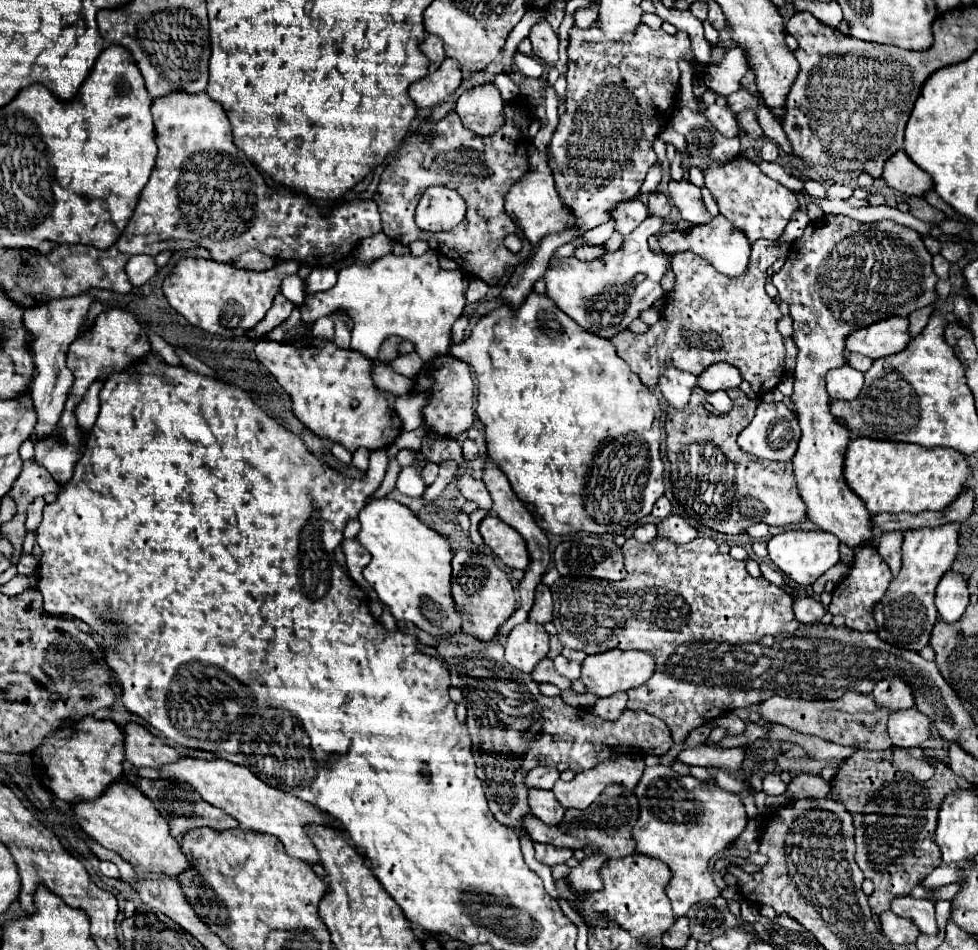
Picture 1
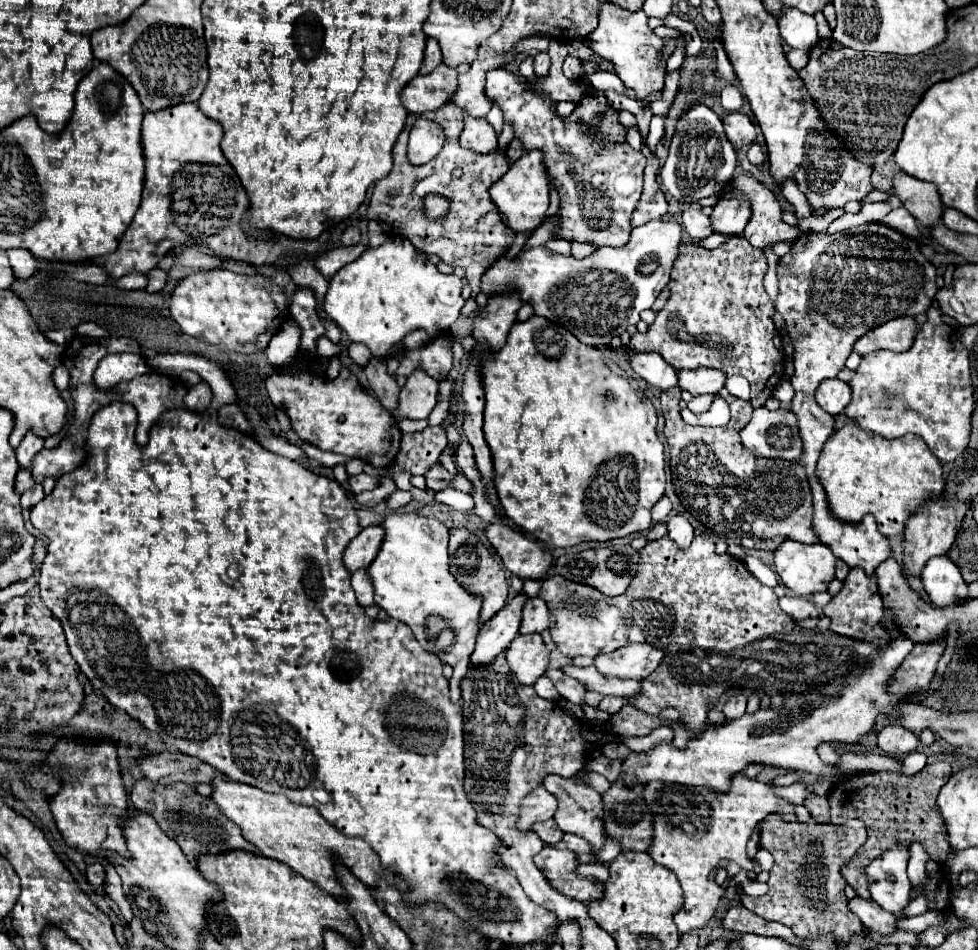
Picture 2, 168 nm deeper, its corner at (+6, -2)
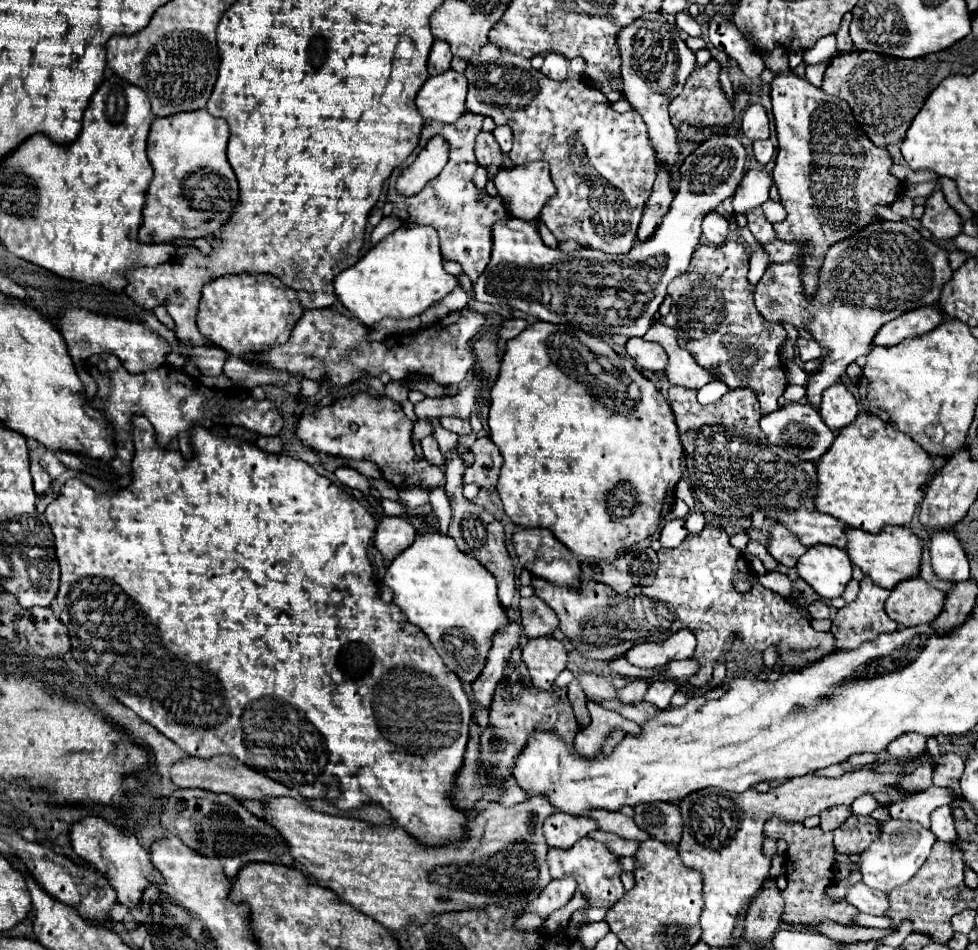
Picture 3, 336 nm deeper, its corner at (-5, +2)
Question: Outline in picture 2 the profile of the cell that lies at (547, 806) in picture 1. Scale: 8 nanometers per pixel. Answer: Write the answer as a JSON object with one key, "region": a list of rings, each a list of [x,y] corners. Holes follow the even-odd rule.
{"region":[[[553,819],[533,825],[533,831],[543,839],[545,845],[555,845],[555,843],[559,843],[561,837],[563,837],[563,831],[557,827],[557,823],[555,823]]]}

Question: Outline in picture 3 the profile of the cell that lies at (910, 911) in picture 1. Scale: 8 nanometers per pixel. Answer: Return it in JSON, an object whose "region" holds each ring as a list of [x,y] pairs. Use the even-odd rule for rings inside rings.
{"region":[[[888,817],[886,821],[880,821],[878,829],[882,831],[880,837],[872,841],[864,851],[858,853],[860,855],[858,863],[860,863],[864,883],[888,895],[894,887],[904,885],[908,879],[912,879],[918,873],[918,869],[928,859],[936,837],[930,829],[922,827],[916,821],[902,821],[902,819],[892,819],[892,817]]]}

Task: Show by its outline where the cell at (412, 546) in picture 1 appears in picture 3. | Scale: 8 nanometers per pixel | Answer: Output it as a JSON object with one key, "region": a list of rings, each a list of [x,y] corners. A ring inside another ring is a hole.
{"region":[[[424,525],[422,533],[416,535],[416,541],[390,563],[382,583],[394,591],[394,603],[408,615],[412,625],[426,633],[438,655],[444,659],[446,667],[454,671],[462,683],[474,683],[484,669],[494,635],[508,623],[506,609],[500,605],[496,595],[496,579],[492,573],[488,573],[488,569],[484,569],[474,557],[464,555],[452,537],[440,535],[438,529]],[[454,629],[460,629],[466,635],[454,635]]]}

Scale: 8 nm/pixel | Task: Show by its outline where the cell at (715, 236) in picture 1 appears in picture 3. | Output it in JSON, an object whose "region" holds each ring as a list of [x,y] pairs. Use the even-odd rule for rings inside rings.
{"region":[[[766,167],[746,171],[746,175],[742,177],[742,181],[734,193],[734,211],[746,213],[748,209],[768,201],[772,183],[774,183],[772,175],[768,173]]]}

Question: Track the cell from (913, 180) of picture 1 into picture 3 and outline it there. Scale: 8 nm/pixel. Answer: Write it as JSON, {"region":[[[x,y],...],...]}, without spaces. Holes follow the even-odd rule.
{"region":[[[934,191],[926,201],[926,211],[920,219],[922,227],[928,229],[936,239],[954,239],[962,233],[960,215],[946,203],[942,191]]]}

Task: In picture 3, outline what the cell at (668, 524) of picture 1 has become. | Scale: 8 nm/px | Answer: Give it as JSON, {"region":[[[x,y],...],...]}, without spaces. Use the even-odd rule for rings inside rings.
{"region":[[[690,513],[686,517],[686,529],[688,529],[688,533],[700,533],[704,529],[704,523],[706,523],[706,519],[704,519],[702,513]]]}

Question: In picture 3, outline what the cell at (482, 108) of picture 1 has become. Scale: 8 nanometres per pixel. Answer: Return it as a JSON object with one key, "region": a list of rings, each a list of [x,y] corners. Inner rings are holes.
{"region":[[[480,133],[478,139],[476,139],[476,159],[478,159],[478,165],[486,167],[486,173],[488,173],[488,181],[502,169],[502,163],[504,163],[504,155],[498,147],[498,143],[494,141],[492,133]]]}

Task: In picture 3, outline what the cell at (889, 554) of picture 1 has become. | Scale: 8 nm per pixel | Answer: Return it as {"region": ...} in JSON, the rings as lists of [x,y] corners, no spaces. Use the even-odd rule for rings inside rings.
{"region":[[[908,579],[892,589],[886,601],[886,613],[904,627],[932,623],[944,607],[944,593],[924,579]]]}

